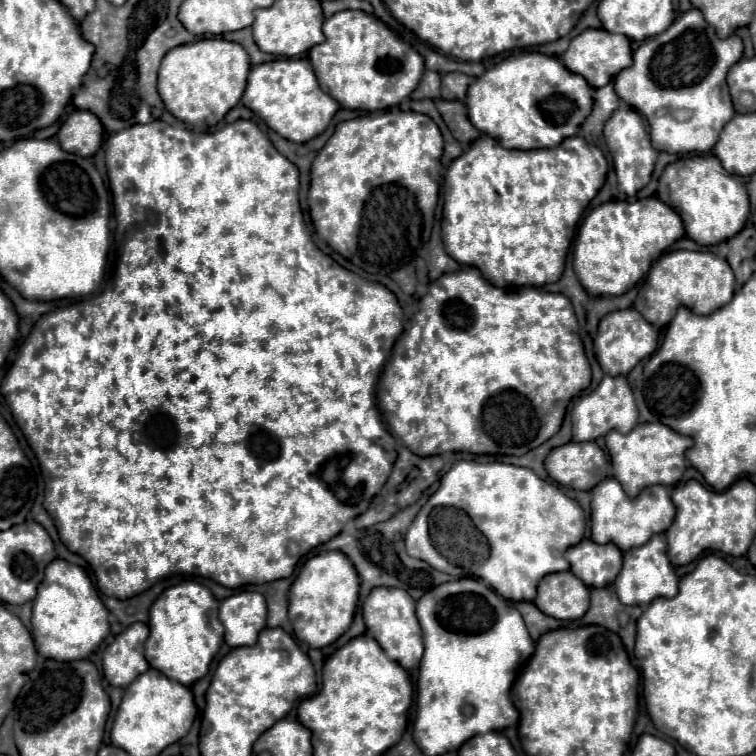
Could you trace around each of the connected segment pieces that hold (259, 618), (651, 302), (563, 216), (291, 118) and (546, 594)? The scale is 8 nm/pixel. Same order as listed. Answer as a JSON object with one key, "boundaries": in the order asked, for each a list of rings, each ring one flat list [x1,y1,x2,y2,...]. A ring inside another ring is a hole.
{"boundaries":[[[245,590,245,592,233,594,233,596,225,598,219,606,219,620,225,626,225,642,231,648,255,644,259,632,265,628,265,618,267,618,267,606,265,606,265,598,259,592]],[[675,250,663,254,653,264,643,282,643,288,639,288,633,308,637,308,637,312,641,312,645,320,649,320,649,324,653,324,655,328,663,328,673,320,679,306,689,308,695,314,707,316,717,308,725,306,733,298,733,292,735,292,735,276,727,260,711,252]],[[483,134,445,174,441,234,447,254,479,268,497,288,557,282,582,214,601,190,607,171,602,151,579,136,557,148,507,150]],[[281,58,253,66,241,102,265,120,269,128,291,142,307,142,319,136,339,110,339,104,321,92,307,58]],[[569,570,553,572,539,582,533,604,551,618,577,620,589,608,589,588]]]}

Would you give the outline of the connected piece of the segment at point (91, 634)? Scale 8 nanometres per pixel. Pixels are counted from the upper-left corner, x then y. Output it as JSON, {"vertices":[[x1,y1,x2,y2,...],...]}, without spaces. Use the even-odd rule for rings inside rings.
{"vertices":[[61,558,45,568,45,580,39,584,33,600,33,640,41,656,53,660,85,660,109,634,107,608,83,568]]}

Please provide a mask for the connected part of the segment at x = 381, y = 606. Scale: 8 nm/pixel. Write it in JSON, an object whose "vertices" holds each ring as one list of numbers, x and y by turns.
{"vertices":[[373,588,373,592,363,602,363,620,367,632,377,640,383,652,401,664,405,670,415,670,423,656,421,644,421,626,417,624,417,616,413,612,415,600,401,588]]}

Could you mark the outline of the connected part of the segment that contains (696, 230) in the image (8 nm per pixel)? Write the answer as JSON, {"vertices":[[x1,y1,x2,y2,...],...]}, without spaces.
{"vertices":[[711,154,681,158,669,164,659,178,657,196,681,216,687,236,699,246,713,246,733,238,743,228,749,216,749,196,745,190,745,180,741,176,725,172,717,156]]}

